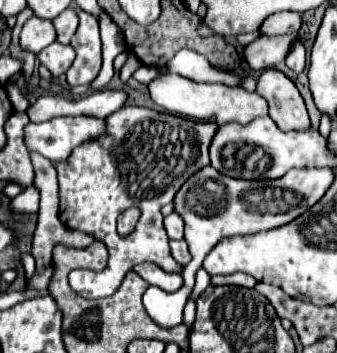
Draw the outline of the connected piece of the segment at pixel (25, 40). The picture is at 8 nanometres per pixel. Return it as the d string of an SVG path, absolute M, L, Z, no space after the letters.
M30 17L20 33L20 45L26 51L40 53L44 47L56 41L56 29L52 21L40 19L40 17Z

